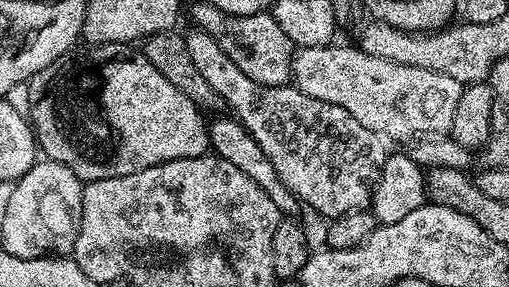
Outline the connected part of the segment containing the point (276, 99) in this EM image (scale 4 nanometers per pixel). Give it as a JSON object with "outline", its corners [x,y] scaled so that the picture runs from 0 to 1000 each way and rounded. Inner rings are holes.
{"outline":[[[387,94],[375,105],[365,143],[350,108],[301,115],[277,160],[277,195],[287,199],[291,220],[299,220],[299,233],[306,233],[306,247],[314,247],[314,261],[322,261],[330,289],[338,289],[338,303],[369,331],[369,345],[377,345],[377,359],[407,397],[434,397],[446,352],[454,380],[450,390],[491,460],[495,484],[511,498],[519,540],[527,540],[534,582],[542,582],[550,624],[585,683],[587,704],[601,711],[603,700],[621,739],[635,742],[640,763],[717,732],[727,711],[727,676],[743,634],[750,571],[762,544],[762,519],[750,509],[752,481],[723,456],[723,443],[699,429],[699,415],[692,415],[692,401],[684,401],[676,373],[654,366],[637,345],[613,345],[613,331],[597,331],[568,293],[503,293],[487,275],[487,261],[479,261],[479,247],[472,247],[472,233],[464,233],[464,220],[456,220],[456,206],[448,206],[448,192],[430,164],[428,139],[415,115],[403,115]]]}

